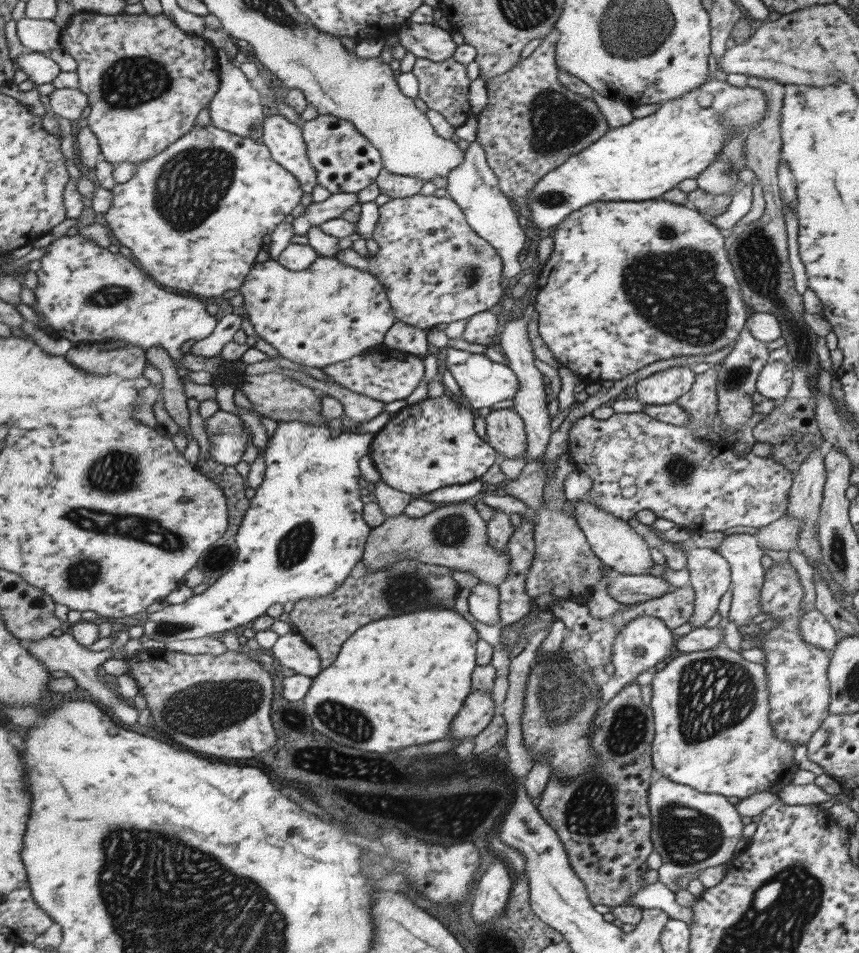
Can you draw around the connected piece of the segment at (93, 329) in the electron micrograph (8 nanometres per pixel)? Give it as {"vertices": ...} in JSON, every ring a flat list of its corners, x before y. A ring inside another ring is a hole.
{"vertices":[[79,234,61,236,50,243,41,262,41,269,36,272,36,302,32,308,42,318,45,328,43,331,53,336,63,337,71,342,124,340,127,344,138,344,145,350,151,346,160,346,167,350,173,360,182,360,185,355,181,352,183,342,210,337,218,326,217,318,209,314,207,306,195,300,195,296,180,296,159,288,139,264,133,264,112,247,97,246,91,238,82,238]]}

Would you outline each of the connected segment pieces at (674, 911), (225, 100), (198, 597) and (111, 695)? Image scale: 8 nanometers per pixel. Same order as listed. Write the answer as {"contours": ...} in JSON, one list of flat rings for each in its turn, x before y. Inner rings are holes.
{"contours":[[[660,882,645,885,622,904,640,909,661,909,670,919,683,921,690,928,691,909,679,906,675,902,674,893]],[[218,47,218,63,220,64,221,83,218,93,210,102,213,125,223,130,231,131,233,134,257,140,263,136,265,110,261,104,259,87,247,78,247,75,238,67,238,64,229,62,228,53]],[[303,420,279,421,273,438,265,447,264,458,266,470,263,483,252,494,250,499,251,508,242,520,239,532,237,533,236,541,239,556,237,556,233,568,227,574,223,574,221,578,218,578,203,594,193,594,191,598,182,603,170,604,160,611,149,614,143,625,144,634,153,640,157,640,157,642,166,643,171,642,171,640,203,638,203,636,209,636,209,634,219,634,219,632,227,632,228,630,235,632,234,628,240,630,240,626,243,626,243,624,257,621,259,617,268,614,271,606,287,604,287,602,296,604,302,598,328,596,328,594,335,592,340,586,343,586,354,568,363,561,362,558,366,552,367,541,373,533,373,528,363,520,363,508,365,508,365,504,361,502,361,488,364,486,364,483,361,479,359,462,361,462,363,456,368,456,371,452,371,445,374,443,375,437,375,433,369,434,369,431,366,431,362,435,343,432,338,437,331,438,331,430,325,425]],[[61,633,59,636,49,636,47,638,36,641,23,641,23,645,27,647,28,651,36,656,48,670,63,670,68,673,81,688,86,689,91,696,100,703,108,706,111,712,126,725,133,725,139,722,140,712,133,707,131,701,122,699,117,695,117,692,110,690,105,683,97,679,97,670,101,668,103,662,113,658,113,652,110,649,103,651,91,651,79,644,79,641,72,635,72,633]]]}

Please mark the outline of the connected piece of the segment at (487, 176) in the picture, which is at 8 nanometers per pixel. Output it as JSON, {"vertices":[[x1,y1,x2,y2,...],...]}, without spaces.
{"vertices":[[475,140,468,142,462,164,456,166,448,176,447,188,449,198,454,199,466,214,466,221,471,230,483,238,501,256,503,277,516,278,523,272,517,262,518,254,524,252,526,244,524,231,517,223,517,216,509,205,508,198,500,191,496,176,487,166,483,147]]}

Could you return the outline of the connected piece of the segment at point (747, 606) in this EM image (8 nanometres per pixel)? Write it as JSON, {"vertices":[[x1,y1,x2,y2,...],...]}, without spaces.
{"vertices":[[739,532,724,536,716,552,728,562,730,568,731,601,728,620,732,620,737,627,745,626,750,623,750,618,760,613,759,591,764,577,764,570,759,563,762,550,757,546,756,538,753,535]]}

